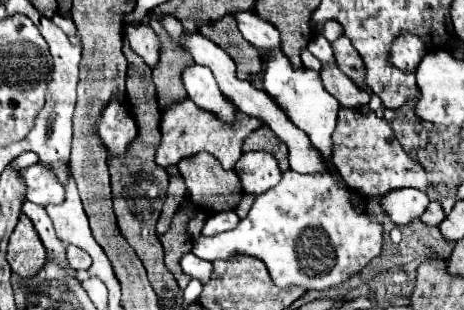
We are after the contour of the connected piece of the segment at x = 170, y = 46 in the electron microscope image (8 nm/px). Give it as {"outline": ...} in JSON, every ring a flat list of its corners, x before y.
{"outline":[[152,17,150,27,162,39,160,63,154,69,154,85,156,85,156,93,160,93,158,103,162,107,162,105,170,105,174,101,182,101,182,97,186,97,180,73,182,73,184,65,192,63,192,55,166,33,166,29,160,25,158,17]]}

